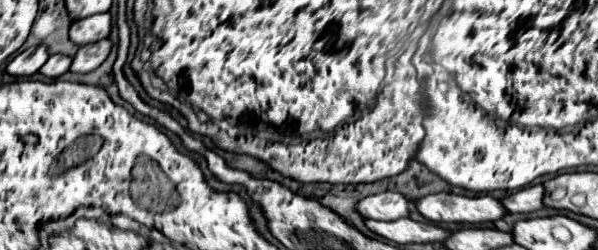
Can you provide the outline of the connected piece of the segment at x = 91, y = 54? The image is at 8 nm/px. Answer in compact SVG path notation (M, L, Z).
M109 38L101 40L101 42L95 42L95 44L81 46L79 52L73 58L71 72L81 72L81 74L93 72L95 68L99 68L105 62L105 58L111 52L111 46L113 46L113 42Z

